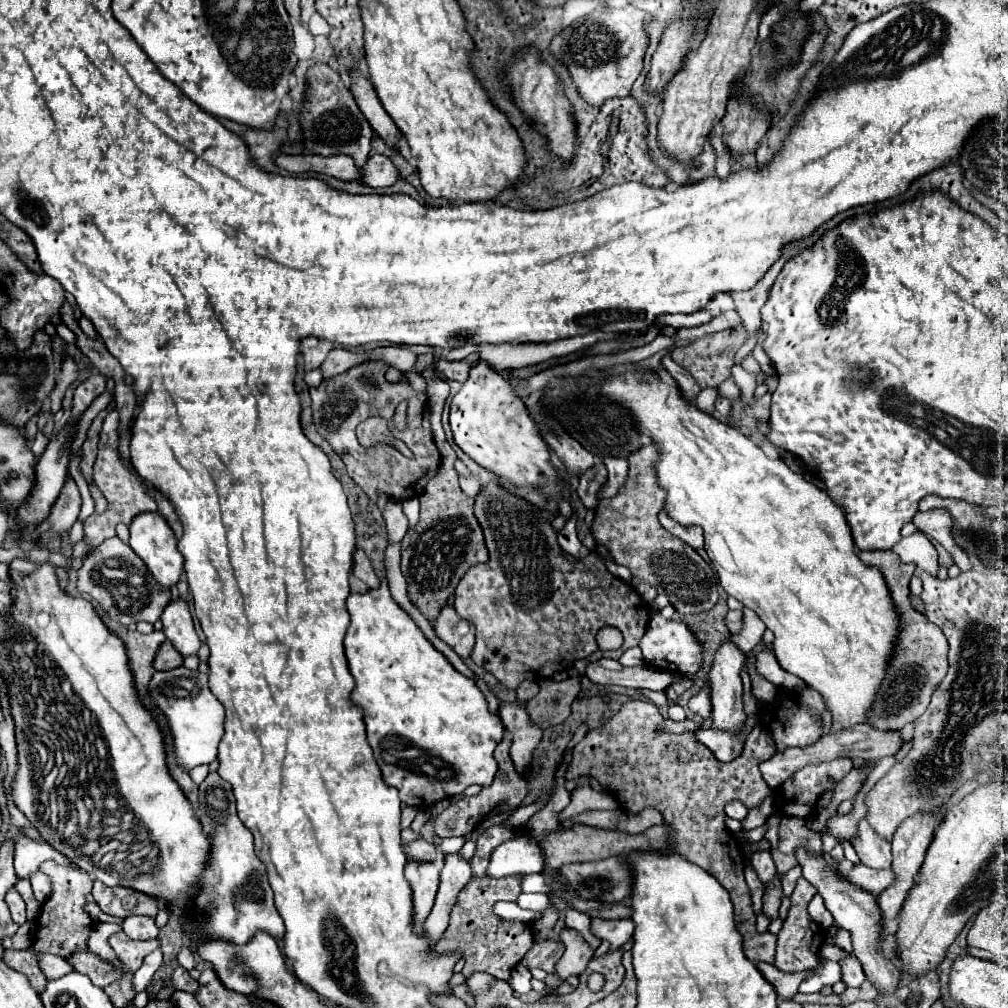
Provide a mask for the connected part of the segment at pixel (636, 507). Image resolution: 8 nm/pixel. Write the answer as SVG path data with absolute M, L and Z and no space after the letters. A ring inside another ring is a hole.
M653 444L643 446L635 454L629 454L627 462L629 462L629 476L627 476L625 484L619 488L619 492L613 498L607 498L595 510L595 522L591 526L595 542L599 546L607 548L607 552L611 554L615 564L629 568L633 578L639 578L639 580L651 584L653 588L657 588L659 594L667 596L669 604L675 608L677 614L687 616L687 614L703 614L703 612L711 610L717 602L717 576L715 576L713 568L691 546L687 546L683 540L679 540L673 534L669 534L667 530L663 530L663 526L659 524L659 518L657 518L661 512L663 500L665 500L665 490L657 486L655 470L653 470L653 466L657 462L657 448Z

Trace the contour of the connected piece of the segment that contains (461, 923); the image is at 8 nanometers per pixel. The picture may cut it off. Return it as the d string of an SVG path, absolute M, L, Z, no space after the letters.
M501 824L491 826L483 830L483 834L477 838L475 856L471 858L473 878L471 882L459 892L459 898L451 910L451 922L441 940L435 944L435 952L447 954L447 952L461 952L467 960L467 966L463 968L463 976L469 978L473 972L487 972L495 978L501 978L505 982L511 980L513 968L521 962L525 952L533 946L533 932L529 924L517 922L517 920L503 920L493 914L493 904L497 900L515 900L521 892L519 876L507 876L507 878L487 878L487 862L491 856L491 850L499 846L501 842L515 836L515 830L509 830Z

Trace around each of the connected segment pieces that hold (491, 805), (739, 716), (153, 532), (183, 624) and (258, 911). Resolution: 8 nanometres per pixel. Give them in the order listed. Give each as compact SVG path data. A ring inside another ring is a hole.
M505 736L499 742L499 746L495 748L495 760L499 764L499 770L497 770L495 780L493 780L491 786L483 788L477 796L461 798L461 800L453 802L445 812L441 812L433 820L433 830L435 830L437 836L441 836L441 838L445 838L445 836L469 836L487 818L493 818L493 816L499 816L499 814L507 814L507 812L513 812L515 808L519 808L519 804L527 796L527 780L523 780L517 774L517 770L513 766L513 760L509 756L509 748L511 748L511 738L509 736Z
M727 636L711 666L711 702L713 702L713 728L719 730L739 730L745 722L745 712L741 704L741 668L745 664L743 650Z
M145 512L145 514L135 516L135 522L131 524L129 532L131 532L129 546L147 564L147 568L153 574L153 578L157 580L157 584L161 588L175 586L183 574L183 562L185 560L177 550L177 538L173 536L173 530L167 526L167 522L157 512Z
M183 598L167 604L165 612L161 614L161 622L163 622L163 632L167 640L171 640L171 644L175 646L175 650L179 650L183 658L197 654L201 642L195 632L187 602Z
M211 772L199 784L199 822L209 838L211 850L203 874L199 876L199 890L193 896L193 908L187 912L183 932L193 946L211 940L225 940L229 944L247 944L255 932L267 932L275 940L283 940L285 926L273 902L273 890L267 882L263 862L253 850L253 834L237 816L235 796L229 782L217 772Z

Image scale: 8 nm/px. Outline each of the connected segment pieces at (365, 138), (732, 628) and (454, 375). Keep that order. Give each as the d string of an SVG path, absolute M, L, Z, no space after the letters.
M315 64L307 72L307 100L303 106L301 122L305 130L305 152L307 154L351 154L357 166L363 166L371 150L371 128L359 110L351 90L343 84L341 76L327 64Z
M729 610L729 614L725 616L725 624L727 624L727 630L731 634L739 634L743 628L743 612L741 610Z
M439 360L437 362L437 370L447 376L449 380L457 380L457 382L465 382L467 374L471 370L471 362L465 360Z

